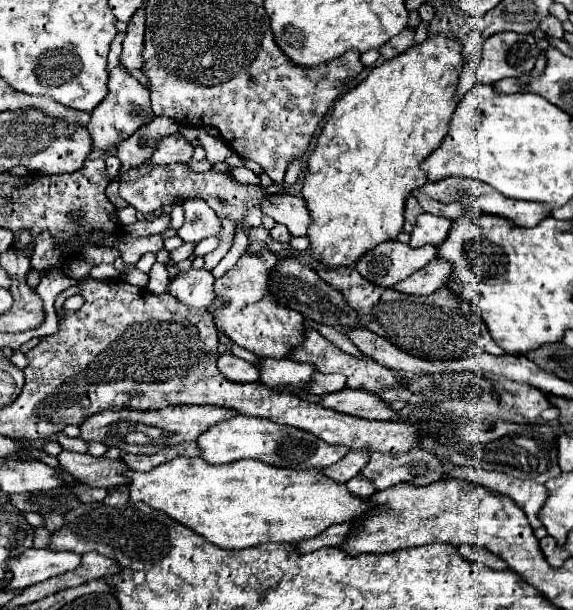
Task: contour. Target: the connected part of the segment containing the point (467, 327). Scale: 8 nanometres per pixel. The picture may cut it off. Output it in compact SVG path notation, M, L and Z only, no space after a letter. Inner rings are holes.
M326 268L316 274L332 288L342 292L346 304L358 314L362 326L390 340L396 348L422 360L462 360L478 354L486 344L494 342L486 324L470 312L470 304L458 302L448 288L440 288L430 296L406 296L390 288L380 288L364 280L354 268Z

